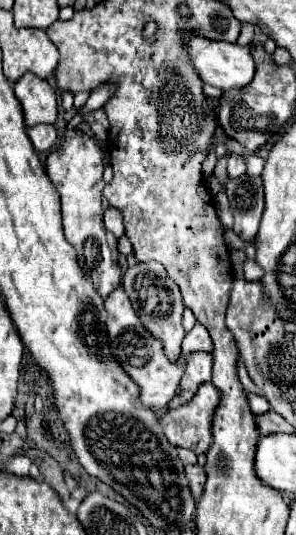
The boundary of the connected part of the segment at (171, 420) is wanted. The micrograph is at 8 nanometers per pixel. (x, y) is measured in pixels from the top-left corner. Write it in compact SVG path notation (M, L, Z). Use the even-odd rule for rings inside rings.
M202 383L198 393L178 409L166 411L160 419L162 431L172 445L206 453L212 445L212 421L222 393L212 383Z

